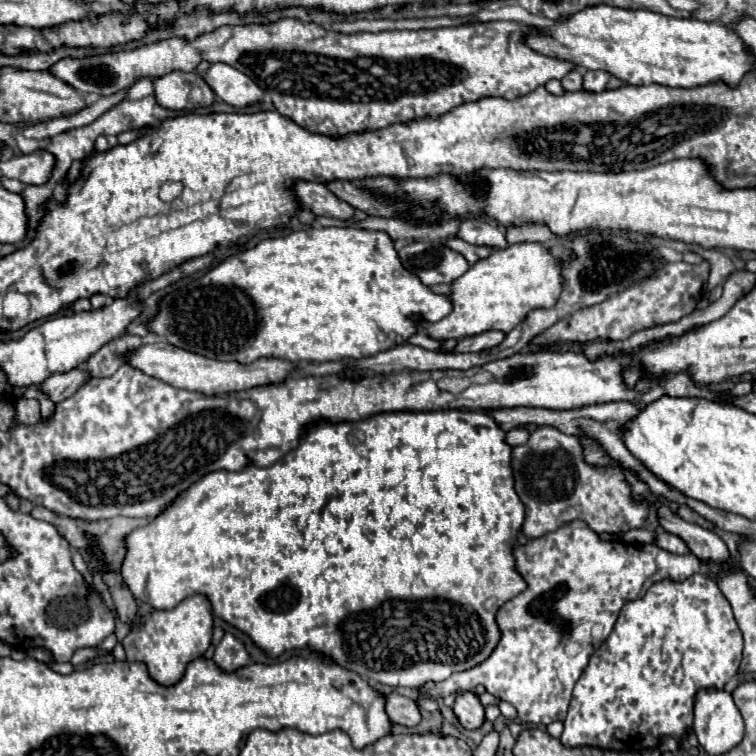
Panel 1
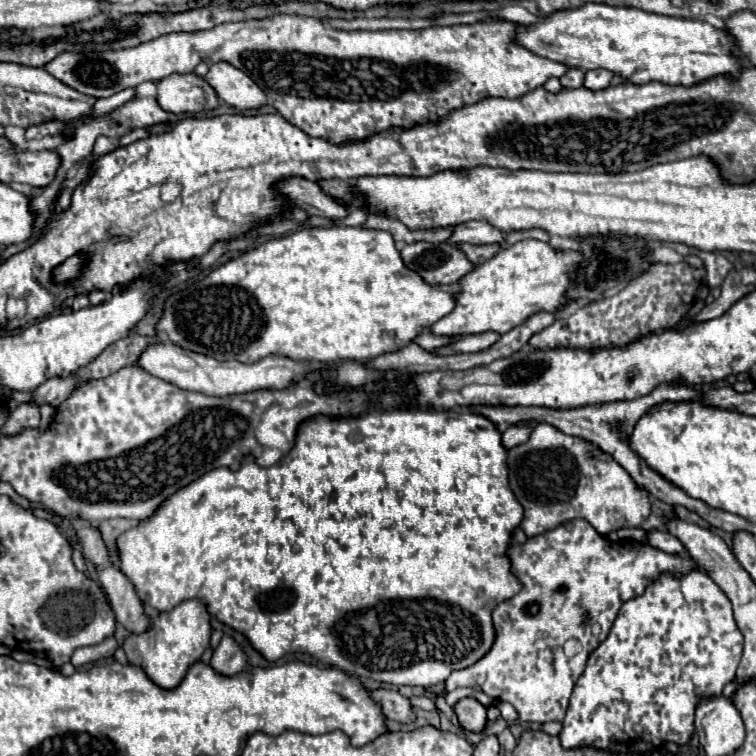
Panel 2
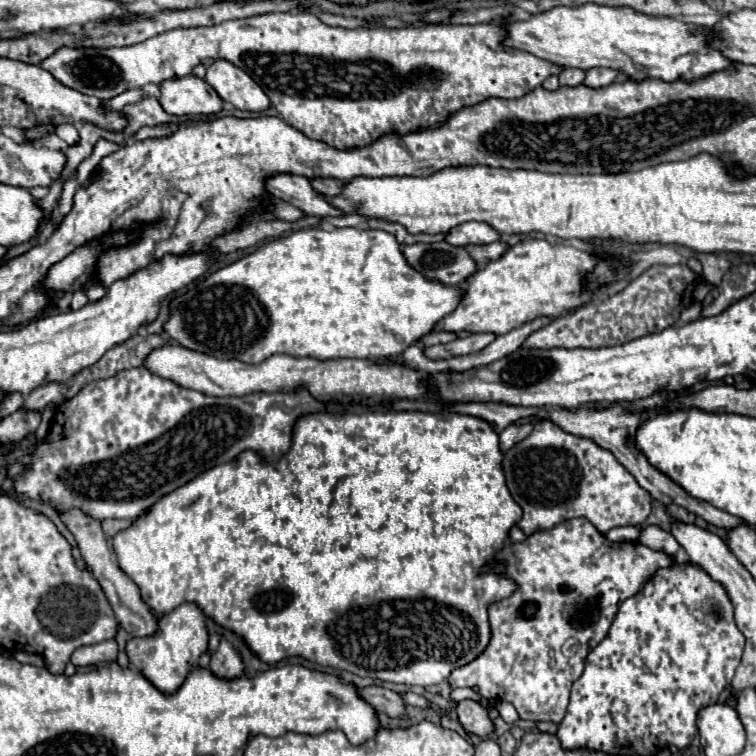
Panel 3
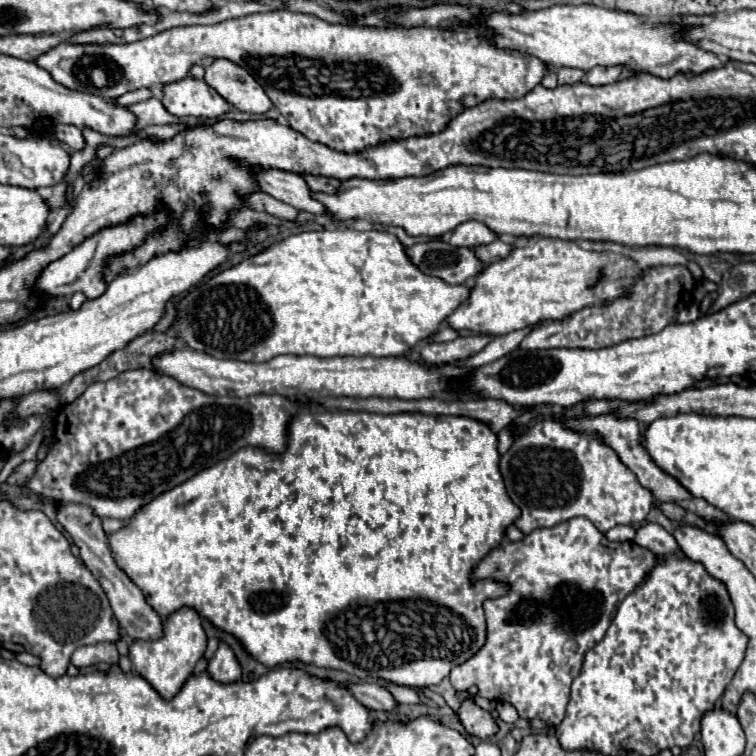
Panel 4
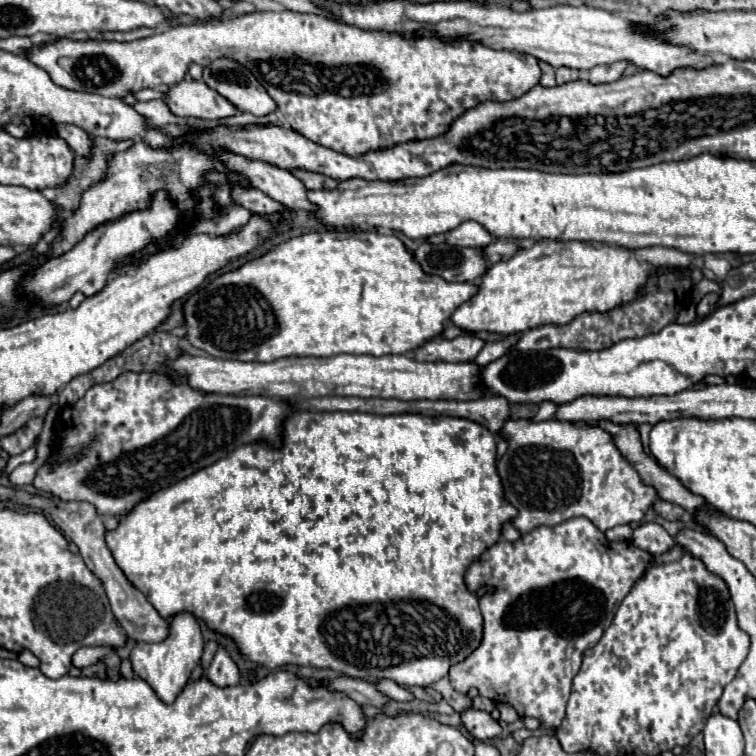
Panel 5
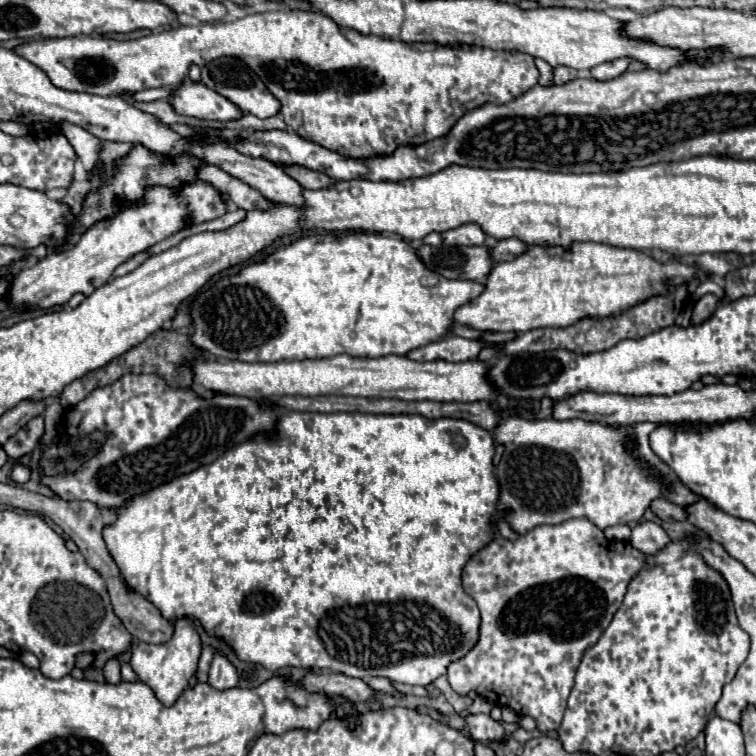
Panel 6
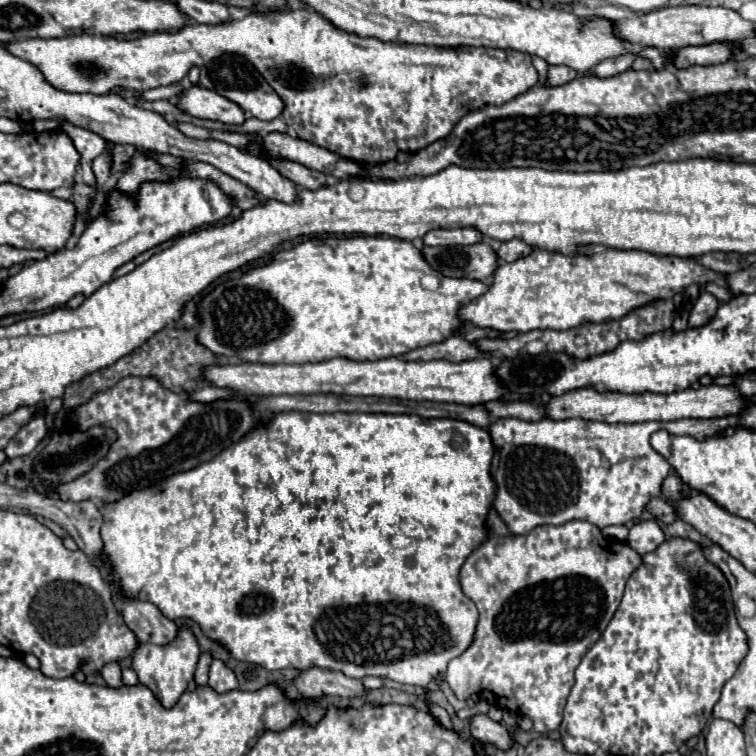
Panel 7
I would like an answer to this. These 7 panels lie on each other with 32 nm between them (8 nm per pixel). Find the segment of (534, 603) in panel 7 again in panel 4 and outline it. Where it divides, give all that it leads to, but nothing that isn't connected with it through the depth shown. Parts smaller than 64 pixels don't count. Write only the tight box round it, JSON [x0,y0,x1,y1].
[452,518,662,726]

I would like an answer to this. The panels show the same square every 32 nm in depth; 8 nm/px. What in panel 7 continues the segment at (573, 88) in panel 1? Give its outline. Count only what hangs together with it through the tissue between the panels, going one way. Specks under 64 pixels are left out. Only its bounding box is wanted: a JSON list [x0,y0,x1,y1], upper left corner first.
[548,66,578,86]

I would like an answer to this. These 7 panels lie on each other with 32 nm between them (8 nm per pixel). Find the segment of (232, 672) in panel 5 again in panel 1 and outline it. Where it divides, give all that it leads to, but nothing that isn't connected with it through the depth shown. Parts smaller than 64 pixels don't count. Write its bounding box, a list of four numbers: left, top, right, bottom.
[212,634,250,672]

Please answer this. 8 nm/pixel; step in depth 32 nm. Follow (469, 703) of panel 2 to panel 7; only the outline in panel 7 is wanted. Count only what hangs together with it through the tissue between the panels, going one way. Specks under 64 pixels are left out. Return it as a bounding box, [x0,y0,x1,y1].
[470,714,512,750]

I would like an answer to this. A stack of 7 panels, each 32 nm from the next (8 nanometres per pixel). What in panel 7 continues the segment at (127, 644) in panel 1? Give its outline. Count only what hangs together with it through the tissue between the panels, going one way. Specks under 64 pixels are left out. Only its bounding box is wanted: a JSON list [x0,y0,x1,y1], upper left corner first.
[132,626,200,708]

